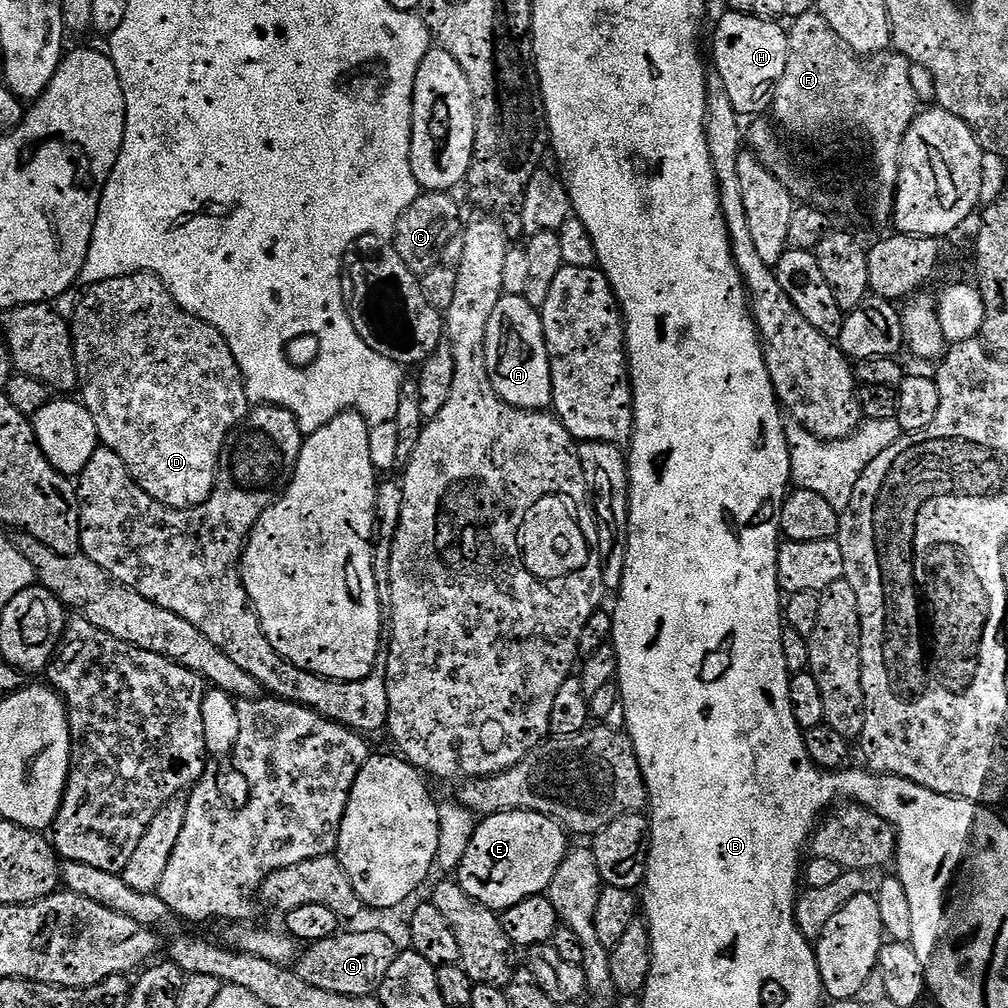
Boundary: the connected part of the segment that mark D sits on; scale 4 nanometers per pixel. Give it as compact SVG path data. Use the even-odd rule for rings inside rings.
M134 272L131 276L119 276L110 278L101 284L93 284L87 289L88 292L80 300L80 305L75 305L76 321L71 321L72 349L76 355L76 372L80 376L78 385L79 395L86 410L94 418L94 426L100 435L100 444L109 448L130 470L130 474L136 480L150 498L154 498L159 504L167 508L196 508L202 502L210 498L210 494L216 488L218 469L220 467L220 451L224 449L224 443L232 434L232 429L241 424L250 411L250 401L244 389L244 376L240 372L238 362L222 334L214 326L206 321L192 316L178 302L174 302L172 295L166 290L166 286L157 276L151 272Z

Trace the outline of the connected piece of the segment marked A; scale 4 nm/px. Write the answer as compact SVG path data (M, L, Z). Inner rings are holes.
M503 295L498 306L494 306L494 314L490 314L490 326L486 326L486 366L494 390L510 406L531 412L552 408L552 371L542 318L537 308L530 306L530 302L524 295Z

